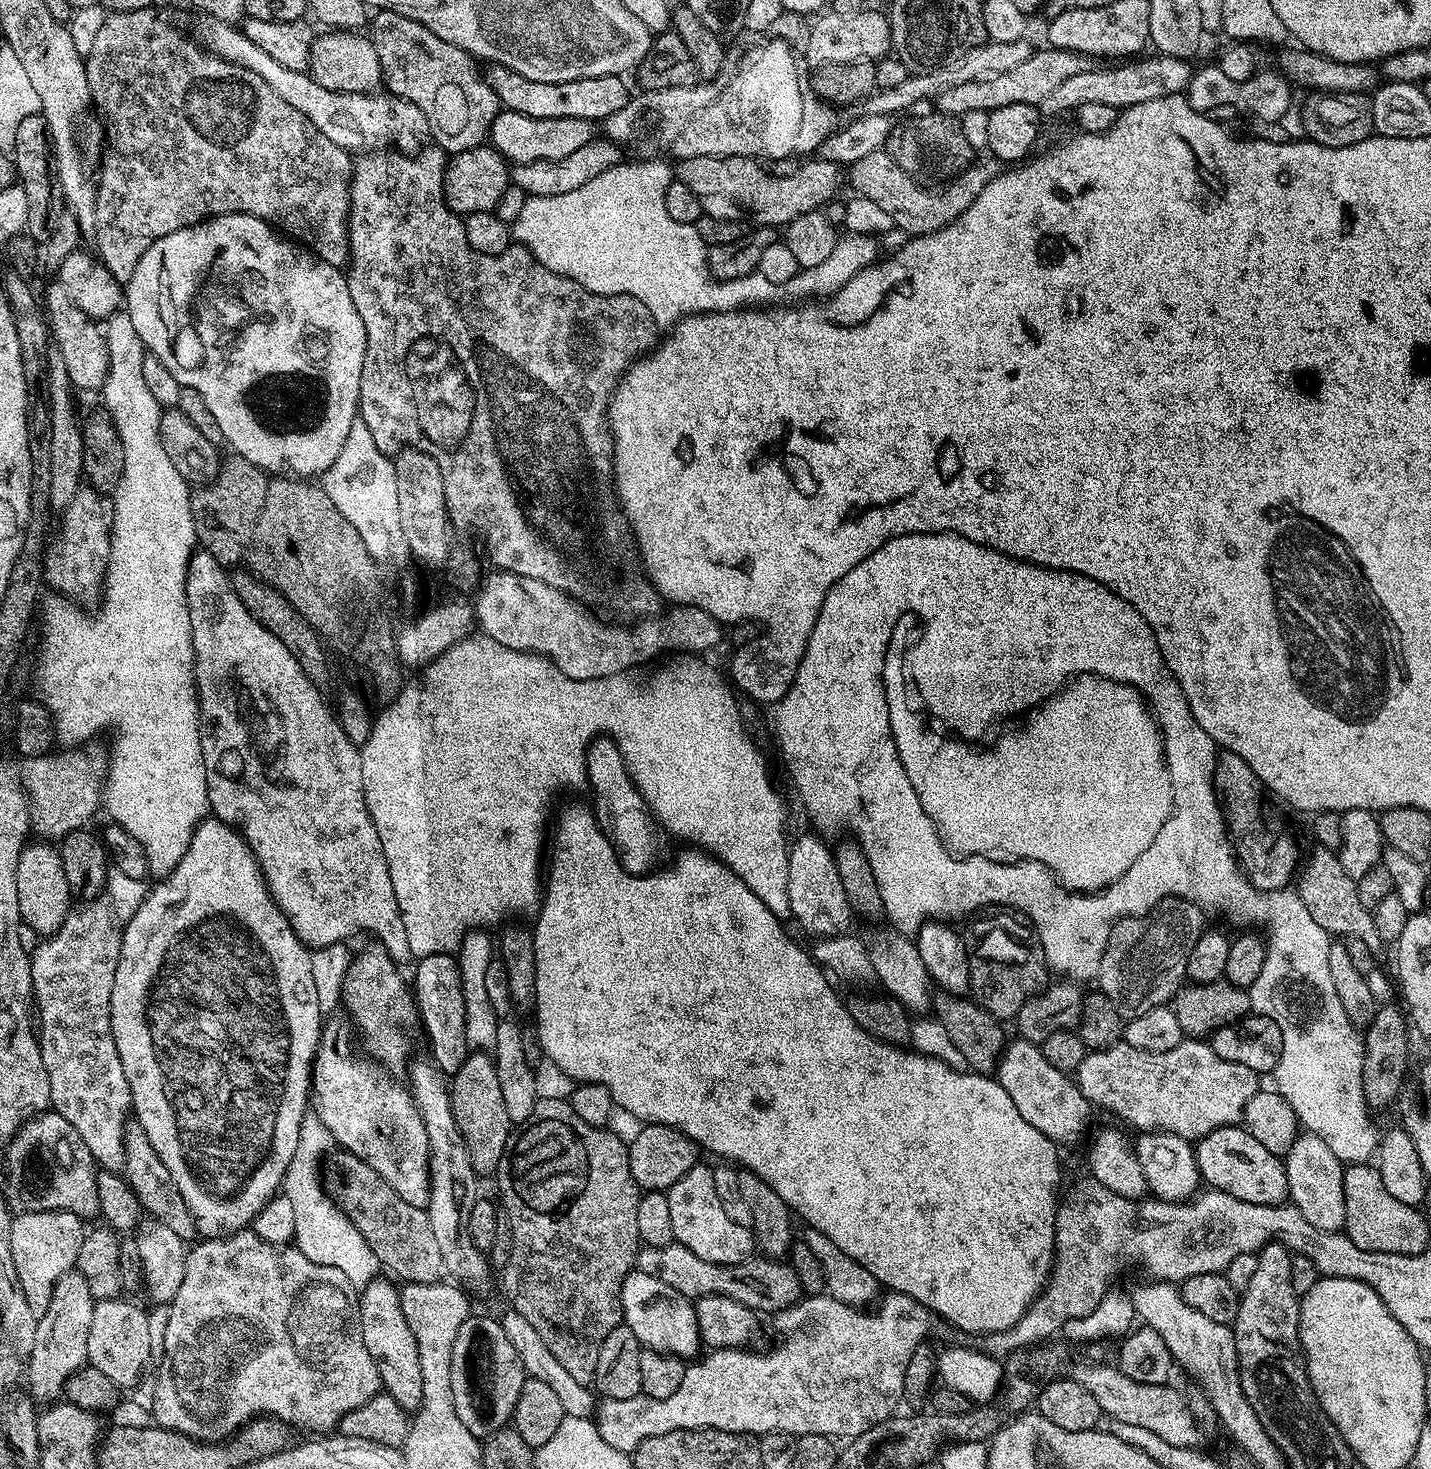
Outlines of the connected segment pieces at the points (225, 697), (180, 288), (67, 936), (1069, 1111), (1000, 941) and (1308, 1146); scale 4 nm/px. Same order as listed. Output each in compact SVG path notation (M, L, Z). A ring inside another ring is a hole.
M197 550L193 552L188 563L186 574L186 602L190 610L190 630L192 631L192 645L194 646L194 658L196 659L196 694L200 698L200 745L204 755L206 766L206 786L208 787L208 807L215 819L221 820L235 828L243 836L250 846L252 856L258 862L260 873L264 875L264 881L268 883L268 893L274 898L274 902L286 914L286 918L292 923L294 934L309 948L315 950L325 948L331 944L343 945L343 940L356 936L359 932L369 932L372 938L384 945L395 964L401 966L411 965L414 957L410 950L410 941L406 935L406 926L402 923L398 910L398 898L394 898L394 882L390 882L390 866L386 866L386 854L382 850L382 838L378 838L378 830L370 818L370 810L366 806L364 787L362 786L362 758L358 745L346 738L346 730L342 730L337 713L328 709L324 701L325 693L310 682L310 678L298 666L294 654L246 610L242 598L234 594L232 577L226 571L225 565L214 558L214 554ZM226 736L298 736L298 746L292 746L286 756L278 758L274 766L258 766L258 760L244 760L250 754L234 754L232 760L226 758Z
M231 212L174 230L174 234L166 234L166 238L158 238L150 250L142 254L138 266L134 266L134 274L126 281L126 311L134 321L134 330L138 330L138 338L142 338L145 349L178 378L181 388L193 388L202 394L206 407L222 430L224 444L232 447L239 459L249 460L255 468L273 474L316 478L332 465L334 458L338 458L342 446L346 446L350 426L354 426L358 418L362 362L366 358L366 326L362 326L358 306L354 306L354 298L350 298L348 276L341 269L330 266L330 262L285 238L267 220L251 216L249 212Z
M86 900L69 908L56 933L41 939L40 945L30 952L38 1039L42 1066L46 1066L46 1078L50 1078L51 1107L59 1116L66 1118L74 1130L78 1130L78 1138L86 1142L93 1158L105 1156L108 1160L115 1156L116 1159L123 1157L124 1133L132 1112L130 1082L126 1082L126 1072L122 1070L122 1058L118 1058L118 1046L114 1046L110 1026L110 994L114 990L114 974L118 970L121 935L122 924L111 900Z
M1019 1038L1009 1039L994 1076L1002 1090L1010 1094L1010 1102L1014 1102L1018 1114L1022 1114L1022 1118L1026 1118L1034 1130L1042 1130L1042 1134L1057 1145L1072 1144L1087 1130L1092 1120L1093 1105L1069 1073L1057 1070L1046 1062L1046 1054L1042 1054L1039 1044Z
M1008 914L1012 916L988 916L985 920L973 919L968 929L963 929L962 935L964 937L964 945L966 946L966 954L970 958L970 996L977 1004L981 1004L992 1016L995 1016L997 1021L1005 1022L1004 1020L1011 1021L1017 1014L1018 1010L1022 1010L1022 1006L1026 1006L1026 1002L1031 996L1036 995L1045 987L1046 981L1050 976L1050 969L1044 962L1044 951L1040 945L1040 939L1036 937L1036 929L1032 927L1031 923L1025 917L1019 914Z
M1311 1134L1297 1135L1292 1141L1287 1156L1283 1157L1286 1170L1286 1182L1288 1183L1288 1200L1298 1210L1302 1210L1302 1218L1310 1222L1310 1226L1318 1226L1323 1232L1341 1231L1346 1222L1346 1194L1344 1193L1345 1165L1331 1152L1330 1146L1322 1142L1322 1138Z

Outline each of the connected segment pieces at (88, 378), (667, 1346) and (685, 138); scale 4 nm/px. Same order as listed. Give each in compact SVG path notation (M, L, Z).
M52 282L42 292L42 307L48 321L49 333L54 337L54 348L62 354L62 362L66 362L66 374L70 378L73 389L84 392L99 393L106 382L106 374L110 370L110 354L106 350L106 338L101 325L74 302L70 302L70 294L58 282Z
M633 1271L632 1275L622 1282L620 1311L622 1323L634 1330L634 1338L638 1338L638 1342L645 1349L670 1352L673 1356L681 1358L692 1358L699 1353L696 1351L702 1348L695 1303L673 1287L666 1286L665 1282L660 1282L658 1278Z
M777 38L769 39L769 44L760 44L757 48L752 48L744 57L740 60L740 65L736 68L736 73L728 80L728 85L724 89L716 92L716 100L706 106L700 114L698 114L689 125L682 130L682 134L679 134L678 138L674 139L672 147L670 149L671 155L676 155L677 161L689 160L690 158L698 158L699 156L747 156L749 158L764 158L760 156L769 156L772 162L781 160L782 158L790 158L791 156L797 158L807 157L809 154L815 153L819 149L822 141L825 140L831 132L835 132L837 128L841 127L842 120L836 117L837 109L833 107L827 100L823 100L820 93L816 91L813 81L804 77L804 72L800 69L802 67L802 60L795 51L793 51L791 45L787 40L781 40Z

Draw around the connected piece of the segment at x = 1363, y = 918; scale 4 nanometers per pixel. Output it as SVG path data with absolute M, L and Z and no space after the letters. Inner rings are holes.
M1321 846L1314 848L1312 857L1309 860L1307 857L1303 861L1298 872L1298 879L1294 884L1304 908L1310 910L1310 918L1314 918L1314 922L1318 922L1320 931L1328 933L1329 937L1351 938L1357 936L1362 938L1367 951L1378 951L1382 947L1382 941L1374 926L1374 918L1370 909L1362 906L1362 901L1358 899L1356 881L1350 878L1350 874L1346 874L1346 870L1342 870L1342 862L1335 851Z

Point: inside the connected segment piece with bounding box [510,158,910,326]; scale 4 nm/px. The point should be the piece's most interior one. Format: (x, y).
(613, 236)

